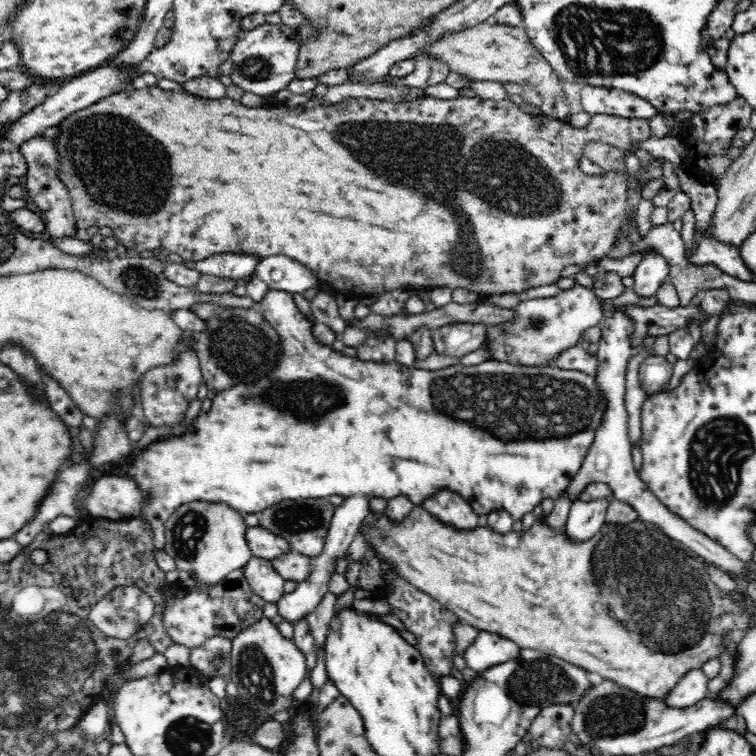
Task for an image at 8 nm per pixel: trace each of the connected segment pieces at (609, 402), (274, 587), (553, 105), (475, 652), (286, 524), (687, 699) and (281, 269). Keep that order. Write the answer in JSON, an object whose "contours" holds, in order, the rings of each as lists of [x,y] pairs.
{"contours":[[[[616,311],[605,316],[600,323],[602,338],[598,343],[597,359],[599,360],[598,374],[595,376],[598,388],[605,396],[605,413],[602,424],[596,429],[594,442],[588,449],[586,458],[577,475],[571,480],[565,490],[570,504],[574,501],[581,502],[579,496],[589,485],[595,482],[606,483],[613,491],[612,498],[625,502],[632,506],[638,513],[640,520],[645,523],[656,525],[663,532],[684,547],[689,548],[697,557],[702,557],[712,566],[728,573],[734,580],[746,578],[750,572],[749,564],[732,555],[724,546],[717,544],[714,540],[705,536],[696,528],[689,526],[686,521],[670,512],[648,489],[646,483],[639,477],[639,473],[632,467],[632,447],[628,439],[628,414],[624,407],[624,392],[626,388],[626,366],[628,360],[636,352],[630,345],[630,335],[633,334],[632,319],[624,313]]],[[[250,558],[244,567],[244,575],[250,584],[250,589],[266,603],[277,604],[280,598],[283,598],[285,579],[274,571],[267,559]]],[[[484,21],[475,27],[452,33],[436,41],[434,46],[426,49],[428,57],[438,57],[448,63],[451,71],[464,75],[472,81],[496,82],[504,85],[525,84],[525,88],[536,92],[540,97],[541,114],[554,119],[567,121],[570,105],[560,85],[560,77],[540,55],[540,50],[532,45],[524,26],[500,25],[495,21]]],[[[480,631],[463,654],[468,667],[479,674],[513,660],[519,655],[519,646],[503,636]]],[[[327,498],[283,500],[258,514],[260,527],[286,539],[290,547],[294,548],[294,552],[308,557],[318,557],[324,550],[326,536],[336,508],[328,500]]],[[[692,670],[676,683],[676,686],[664,696],[663,701],[672,708],[688,708],[710,696],[706,682],[706,674],[702,670]]],[[[284,254],[262,257],[255,274],[269,288],[292,293],[303,293],[318,284],[318,278],[310,268]]]]}

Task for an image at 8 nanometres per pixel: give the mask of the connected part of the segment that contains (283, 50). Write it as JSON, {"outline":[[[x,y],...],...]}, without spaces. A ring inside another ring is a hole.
{"outline":[[[262,23],[258,28],[245,31],[234,44],[229,59],[232,61],[230,79],[244,93],[252,93],[259,97],[274,96],[288,87],[295,80],[295,68],[299,56],[300,45],[291,38],[284,25]]]}

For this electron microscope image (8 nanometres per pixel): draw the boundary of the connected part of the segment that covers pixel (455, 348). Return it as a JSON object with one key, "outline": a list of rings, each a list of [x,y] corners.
{"outline":[[[455,323],[432,329],[434,351],[460,359],[482,347],[486,328],[484,324]]]}

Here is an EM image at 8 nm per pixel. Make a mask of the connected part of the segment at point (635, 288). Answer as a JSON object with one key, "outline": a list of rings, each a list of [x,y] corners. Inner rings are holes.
{"outline":[[[647,253],[633,272],[634,282],[629,288],[639,298],[655,296],[656,291],[668,280],[668,261],[660,253]]]}

